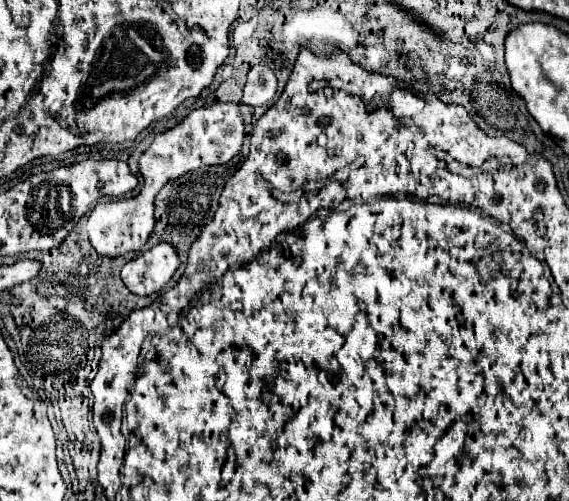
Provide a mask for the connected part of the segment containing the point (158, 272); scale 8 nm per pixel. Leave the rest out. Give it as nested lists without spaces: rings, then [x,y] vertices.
[[[159,243],[127,261],[121,269],[121,279],[131,293],[151,295],[169,283],[177,265],[175,249],[169,243]]]

